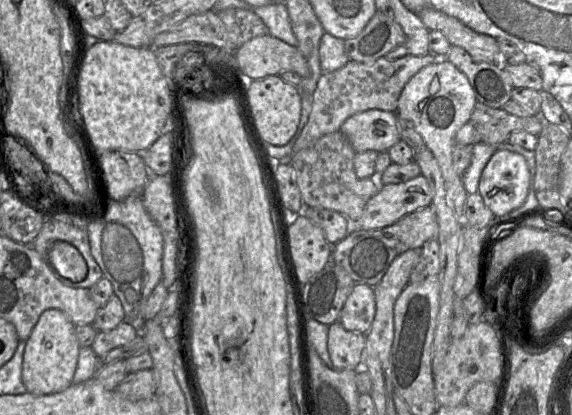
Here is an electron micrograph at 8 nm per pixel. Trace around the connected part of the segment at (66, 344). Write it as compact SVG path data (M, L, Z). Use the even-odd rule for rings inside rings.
M61 310L42 312L26 341L23 354L22 381L27 392L49 395L62 392L72 384L80 351L75 326Z

